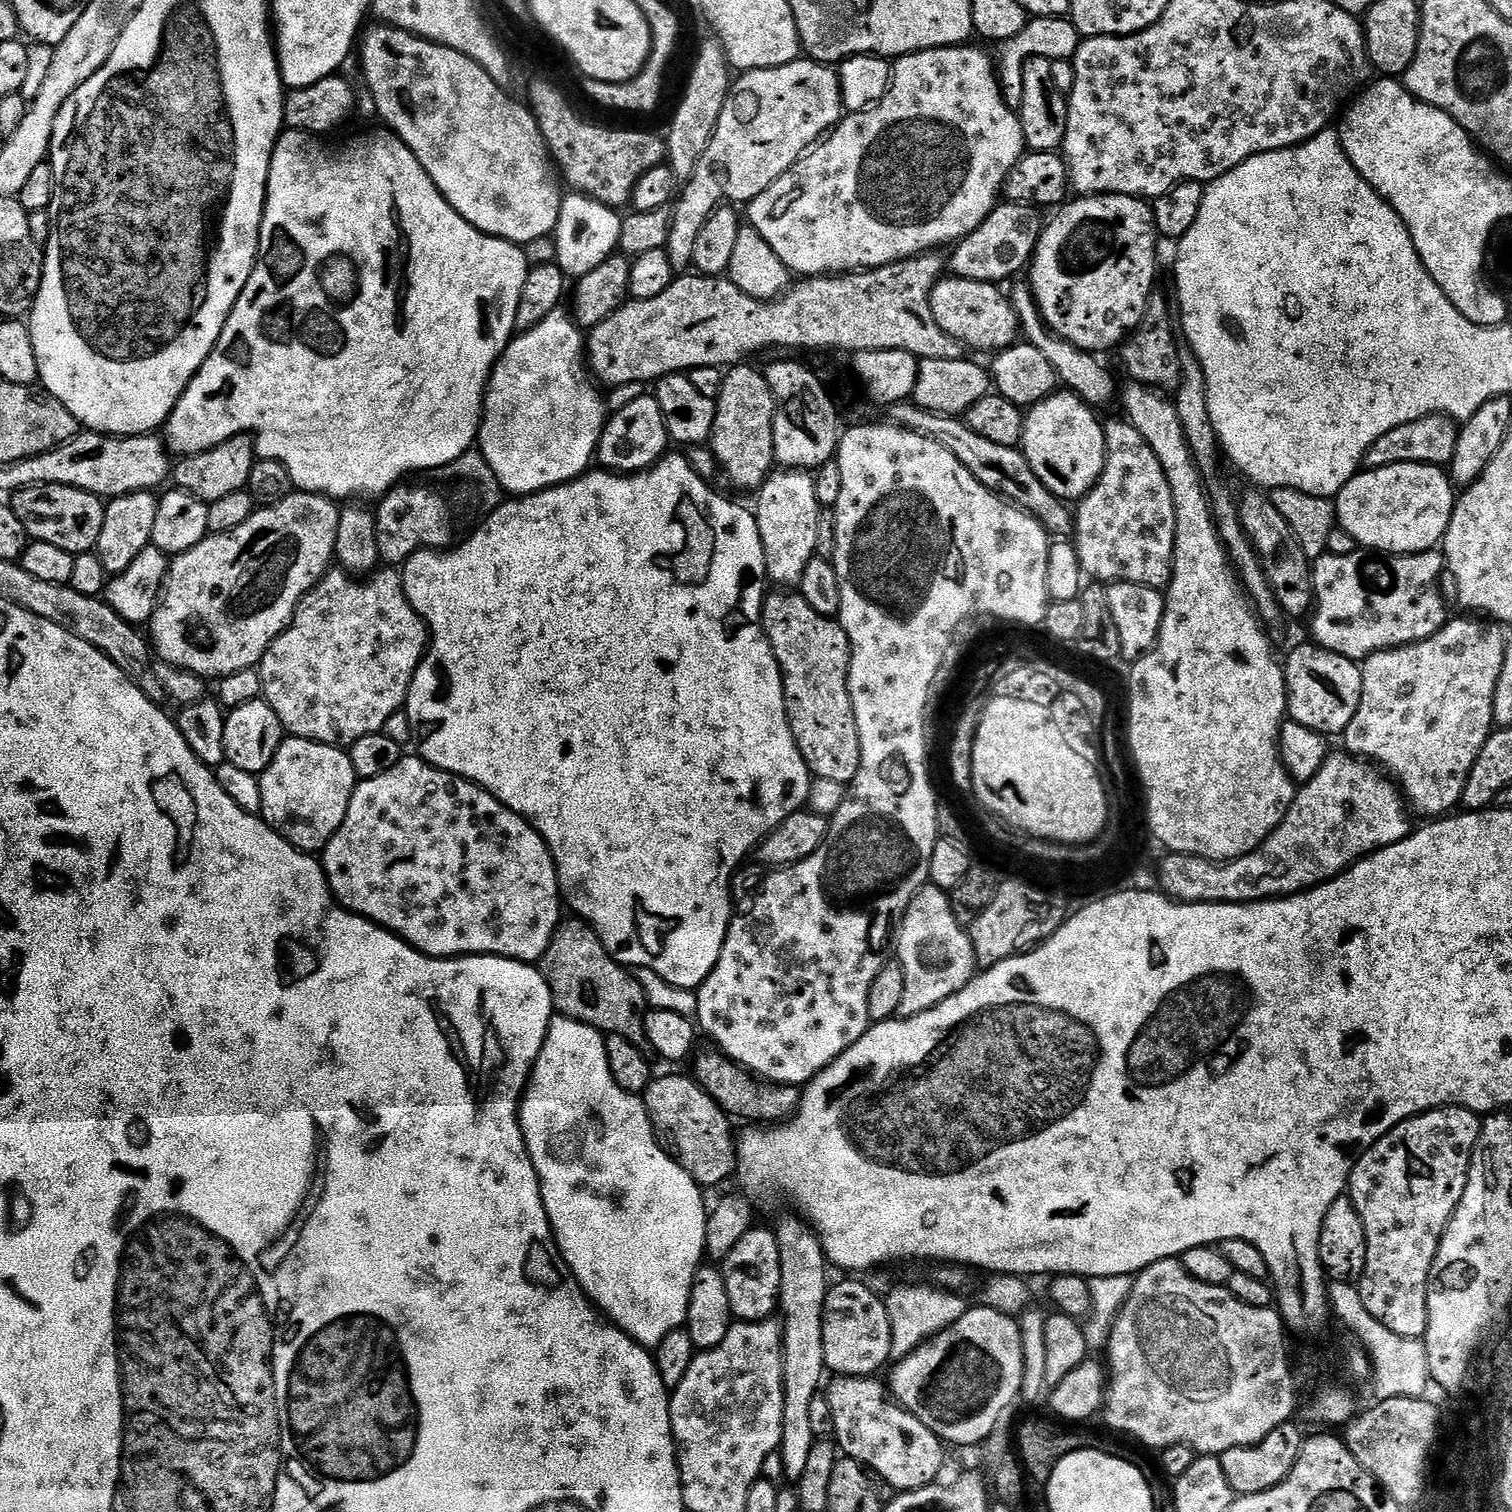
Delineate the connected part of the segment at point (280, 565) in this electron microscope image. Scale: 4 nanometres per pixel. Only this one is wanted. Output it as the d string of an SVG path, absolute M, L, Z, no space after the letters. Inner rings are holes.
M296 490L293 491L291 496L269 503L267 506L257 507L256 513L246 522L242 522L242 526L238 526L238 530L209 534L205 540L198 542L198 546L194 546L194 550L186 550L180 556L175 557L171 561L168 570L168 579L164 581L162 599L150 621L150 629L152 628L152 636L150 632L150 638L154 643L159 659L161 656L162 659L166 660L164 662L167 665L173 668L184 669L203 678L211 678L210 676L223 678L225 676L234 676L238 672L255 669L260 661L264 659L264 655L268 652L268 647L288 629L293 616L296 614L296 607L300 605L304 595L314 585L319 584L333 567L336 554L336 539L338 538L339 517L340 508L335 499L321 496L319 492Z

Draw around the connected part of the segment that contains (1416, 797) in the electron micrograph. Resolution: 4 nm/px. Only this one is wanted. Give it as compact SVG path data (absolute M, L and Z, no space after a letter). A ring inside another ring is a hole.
M1449 619L1444 627L1436 631L1433 636L1426 637L1425 640L1414 640L1410 644L1401 644L1394 648L1383 648L1381 652L1376 652L1363 661L1360 669L1362 698L1358 702L1358 710L1354 713L1354 718L1350 718L1350 726L1346 726L1346 730L1342 733L1342 740L1345 744L1343 747L1351 755L1359 756L1369 762L1375 762L1381 769L1391 773L1395 783L1402 789L1403 795L1410 801L1411 807L1413 809L1416 807L1418 811L1432 816L1428 818L1443 817L1455 809L1452 808L1455 804L1459 805L1463 801L1464 787L1468 781L1470 770L1474 766L1482 746L1486 746L1488 737L1494 731L1496 718L1494 714L1494 690L1498 690L1498 674L1502 674L1502 658L1504 657L1506 641L1504 641L1504 632L1500 629L1503 627L1496 622L1488 623L1492 624L1475 624L1472 620Z

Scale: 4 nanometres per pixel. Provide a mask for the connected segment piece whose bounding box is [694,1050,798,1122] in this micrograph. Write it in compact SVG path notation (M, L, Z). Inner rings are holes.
M719 1050L711 1051L704 1053L701 1051L695 1057L695 1060L697 1060L694 1079L720 1103L720 1107L728 1113L729 1117L737 1118L736 1116L741 1116L742 1119L748 1120L744 1122L764 1122L760 1120L784 1122L793 1115L798 1104L798 1092L795 1087L777 1086L771 1082L761 1082L748 1069L741 1068L723 1052Z

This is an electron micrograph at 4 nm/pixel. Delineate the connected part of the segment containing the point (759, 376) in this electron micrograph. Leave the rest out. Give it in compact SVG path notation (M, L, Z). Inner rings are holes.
M748 362L727 369L720 395L715 397L716 417L710 449L716 456L719 471L736 488L759 489L774 468L774 434L772 423L776 398L766 382L763 371L751 368Z

